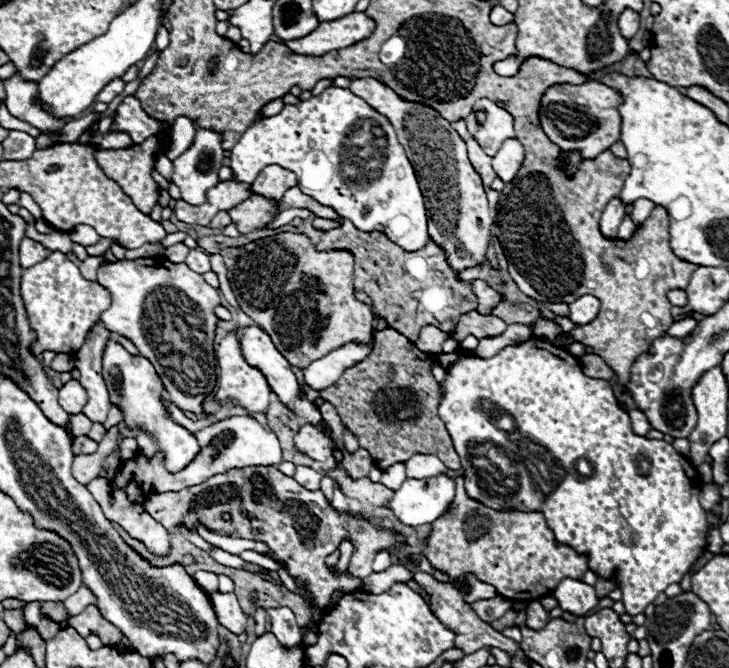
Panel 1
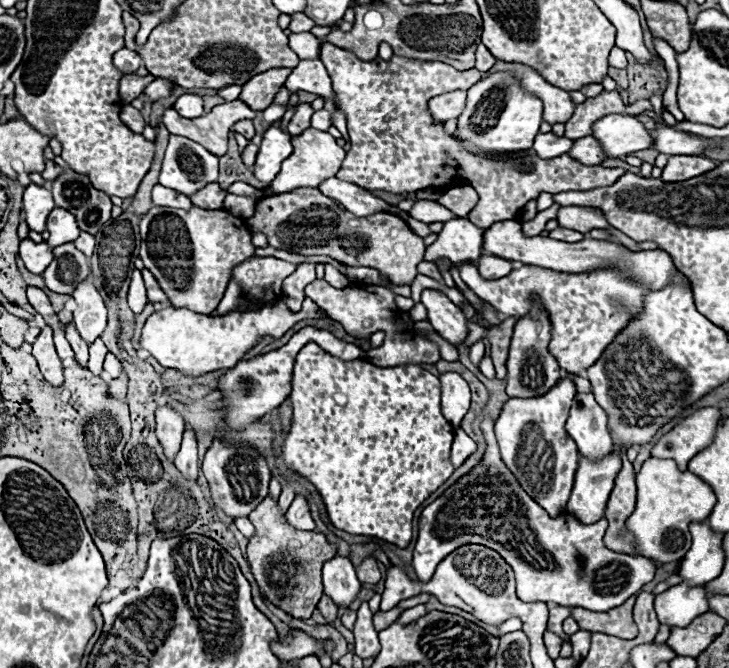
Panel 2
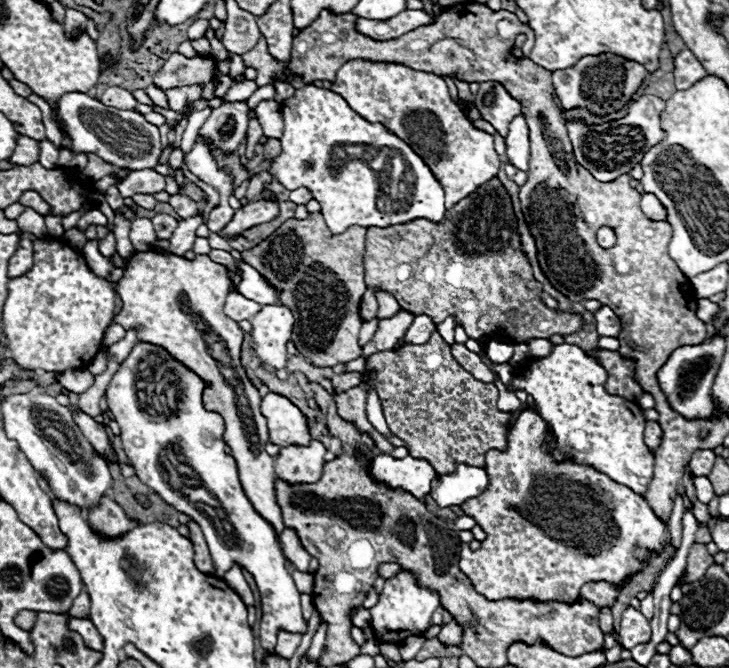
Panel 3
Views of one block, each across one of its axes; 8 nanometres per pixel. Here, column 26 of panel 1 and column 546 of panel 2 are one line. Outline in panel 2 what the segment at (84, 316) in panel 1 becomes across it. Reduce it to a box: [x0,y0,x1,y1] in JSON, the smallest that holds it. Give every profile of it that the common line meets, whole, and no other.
[458,264,650,374]

